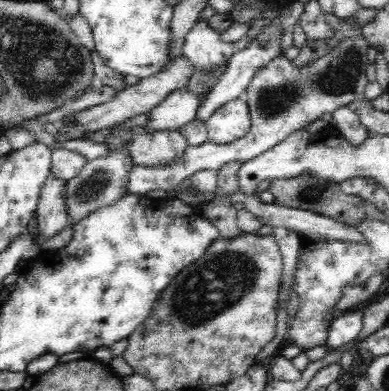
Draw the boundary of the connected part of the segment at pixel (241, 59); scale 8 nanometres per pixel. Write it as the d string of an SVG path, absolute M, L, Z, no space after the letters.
M276 17L276 22L269 27L269 31L257 34L256 40L249 43L246 49L234 53L225 64L225 69L221 73L218 83L199 101L199 107L195 109L195 117L193 117L193 120L206 123L211 117L211 114L215 113L220 107L223 107L223 104L231 100L241 99L247 87L249 87L249 83L255 77L256 72L260 68L265 67L272 59L281 55L279 53L281 33L283 33L283 25L281 25L280 19Z

